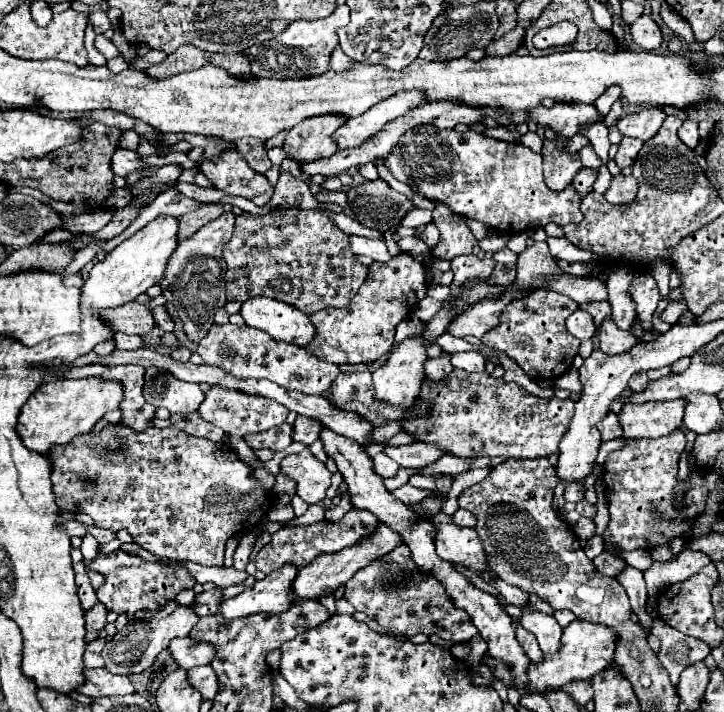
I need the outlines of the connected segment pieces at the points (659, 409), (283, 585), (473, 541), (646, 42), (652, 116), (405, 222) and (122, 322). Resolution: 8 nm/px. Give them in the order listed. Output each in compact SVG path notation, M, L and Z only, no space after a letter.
M662 400L662 402L628 402L620 412L622 438L640 440L640 438L660 438L668 436L672 430L680 428L686 402L680 400Z
M284 566L262 580L256 580L242 594L224 600L222 616L226 620L238 620L252 614L280 614L290 608L292 580L296 578L294 566Z
M438 524L436 528L436 552L442 560L454 566L464 566L478 576L490 572L486 562L488 554L474 528L462 528L456 524Z
M642 14L636 22L630 24L630 34L632 34L634 44L638 44L646 52L654 52L662 46L660 26L646 14Z
M644 108L636 114L628 114L628 116L620 118L616 126L624 136L638 138L638 140L646 142L652 136L656 136L656 132L660 130L664 118L666 116L664 116L662 108Z
M415 208L406 214L401 220L401 226L417 228L421 225L427 225L432 222L432 212L430 210Z
M138 302L122 304L120 308L112 308L112 312L104 312L104 320L112 324L114 332L128 335L144 336L154 328L152 312L148 312L146 306Z

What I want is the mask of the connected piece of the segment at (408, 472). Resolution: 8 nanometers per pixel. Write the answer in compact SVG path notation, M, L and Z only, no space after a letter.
M400 468L395 476L392 478L384 479L384 485L389 491L393 491L405 484L407 484L409 478L412 475L418 474L422 468Z

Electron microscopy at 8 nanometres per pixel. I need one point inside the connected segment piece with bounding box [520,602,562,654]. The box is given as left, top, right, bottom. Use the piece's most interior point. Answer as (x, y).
(547, 631)

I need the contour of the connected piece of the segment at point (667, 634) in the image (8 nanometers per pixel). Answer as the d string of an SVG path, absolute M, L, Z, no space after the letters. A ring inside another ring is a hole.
M656 620L652 626L652 634L660 640L662 648L658 654L658 660L662 662L662 666L666 668L672 684L676 686L679 681L680 674L688 666L692 665L690 660L704 660L708 656L708 644L704 644L702 640L690 638L674 628L670 628L668 624L664 624L662 620Z

